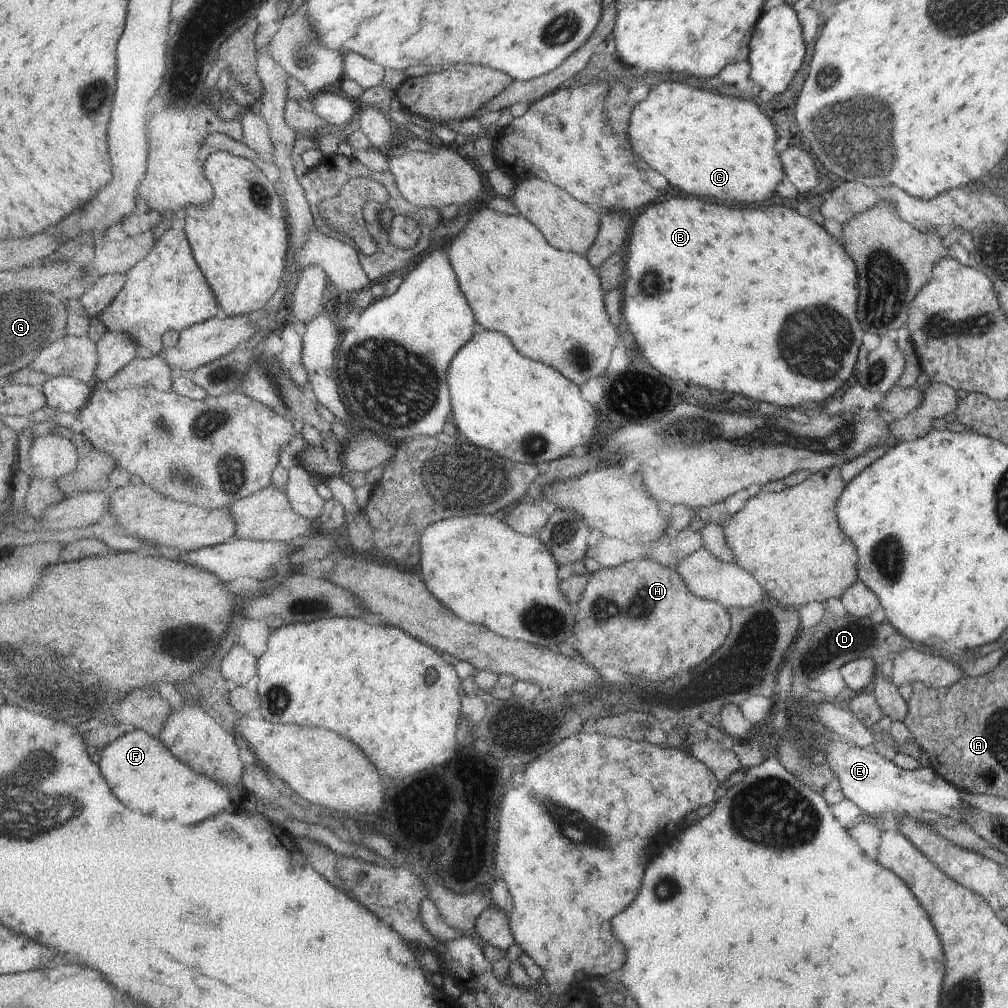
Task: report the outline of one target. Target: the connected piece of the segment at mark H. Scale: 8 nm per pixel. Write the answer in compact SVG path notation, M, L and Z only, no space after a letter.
M645 558L642 560L635 559L627 561L617 568L601 568L589 576L589 580L583 593L582 599L577 603L577 623L574 628L575 638L577 644L572 646L578 654L580 654L585 663L597 670L604 666L616 667L622 672L628 673L630 676L635 675L637 678L644 678L645 680L653 680L653 682L665 682L670 678L675 678L681 674L683 670L691 670L697 664L705 662L725 640L727 632L729 632L729 618L725 614L725 610L720 604L713 601L705 601L696 597L690 590L682 576L678 573L677 566L663 565L652 558Z

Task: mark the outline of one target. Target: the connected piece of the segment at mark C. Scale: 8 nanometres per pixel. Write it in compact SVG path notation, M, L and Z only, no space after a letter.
M663 82L659 84L657 88L650 88L647 97L640 103L635 104L633 112L631 113L630 125L628 128L629 141L632 148L644 158L644 161L663 176L665 176L668 182L672 185L689 192L689 194L695 194L695 196L703 196L703 198L715 198L719 202L745 202L745 204L759 204L763 200L767 200L773 190L775 190L775 184L781 180L783 172L781 172L781 164L779 164L779 158L773 150L773 144L775 144L775 130L771 126L771 122L761 114L761 110L757 106L753 106L749 100L727 100L723 98L721 94L711 94L711 92L705 92L705 90L699 90L699 88L693 88L685 82Z

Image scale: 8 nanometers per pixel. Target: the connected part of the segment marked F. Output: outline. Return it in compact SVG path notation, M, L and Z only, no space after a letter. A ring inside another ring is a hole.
M134 729L121 735L101 750L101 772L119 800L131 808L161 820L175 820L179 824L199 824L222 812L238 810L249 798L245 786L229 789L211 777L198 773L145 730Z

